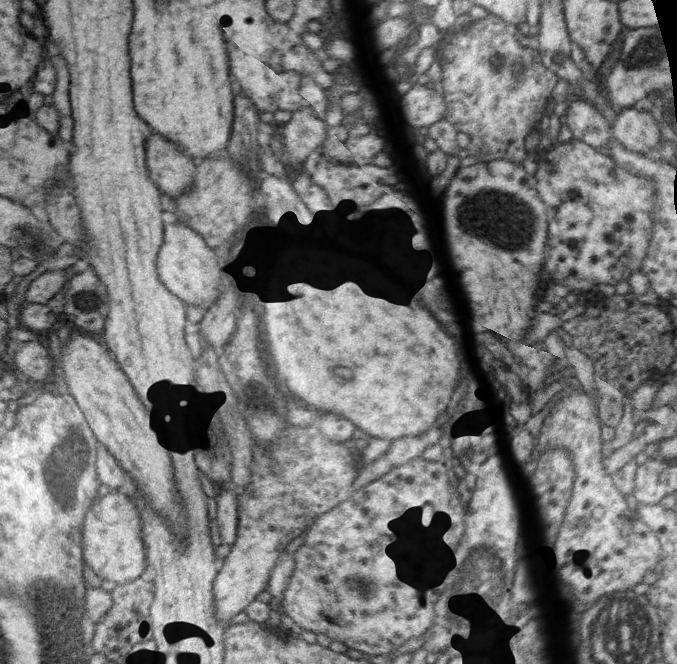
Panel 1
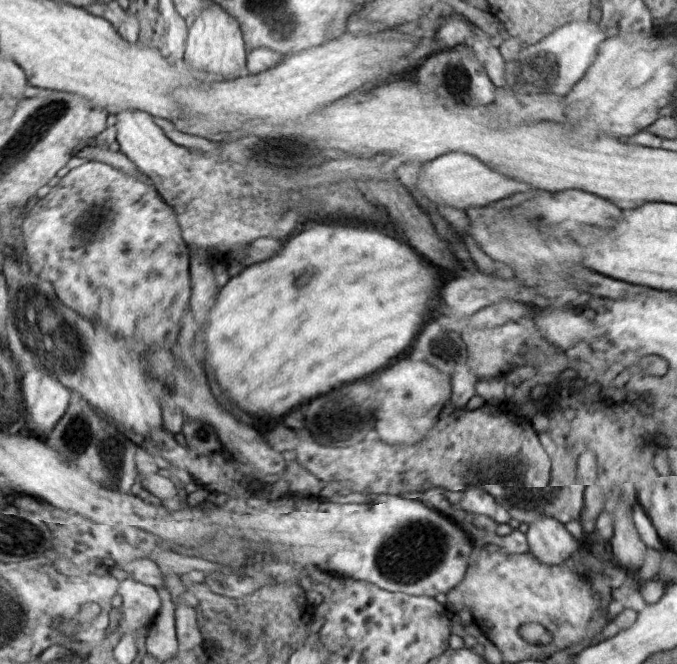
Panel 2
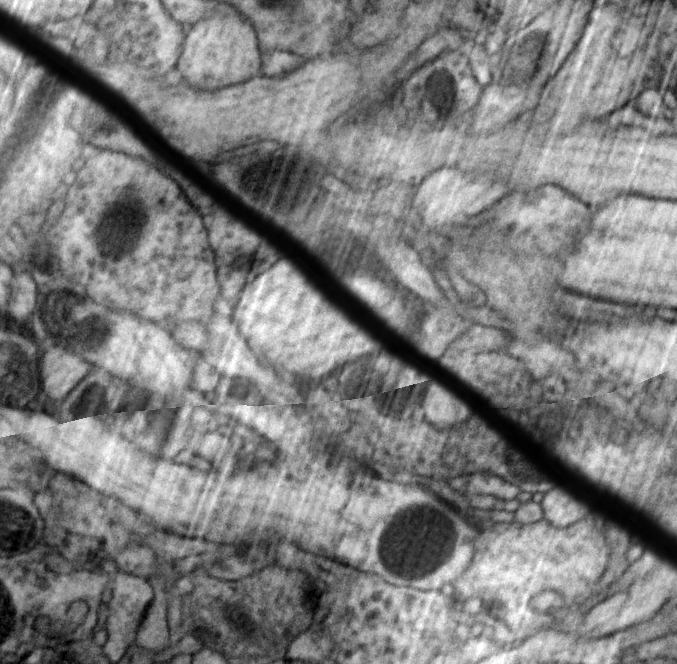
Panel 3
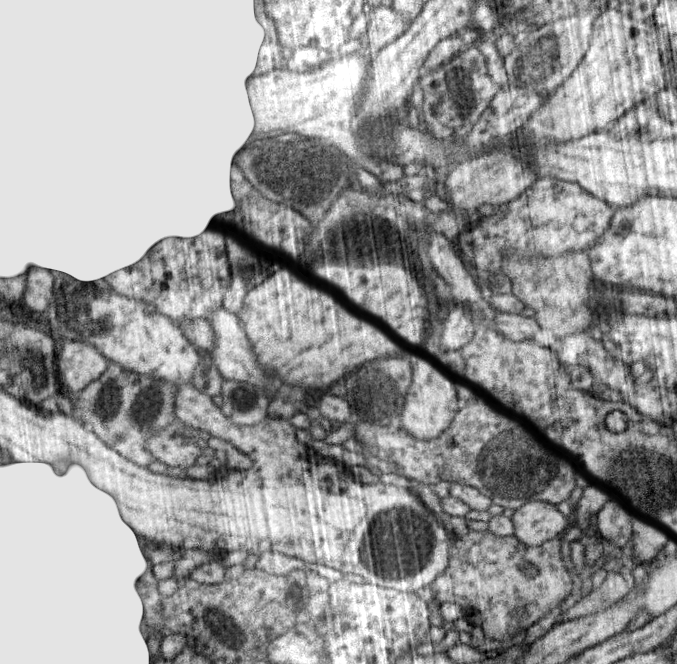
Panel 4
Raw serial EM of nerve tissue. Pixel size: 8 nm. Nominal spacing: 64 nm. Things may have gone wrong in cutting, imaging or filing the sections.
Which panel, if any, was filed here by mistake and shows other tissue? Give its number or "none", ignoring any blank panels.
none

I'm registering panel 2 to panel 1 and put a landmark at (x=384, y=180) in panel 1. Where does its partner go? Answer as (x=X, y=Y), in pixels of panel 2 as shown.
(x=455, y=400)

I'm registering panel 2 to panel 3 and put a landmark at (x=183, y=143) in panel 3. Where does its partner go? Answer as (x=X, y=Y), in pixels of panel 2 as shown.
(x=189, y=124)

